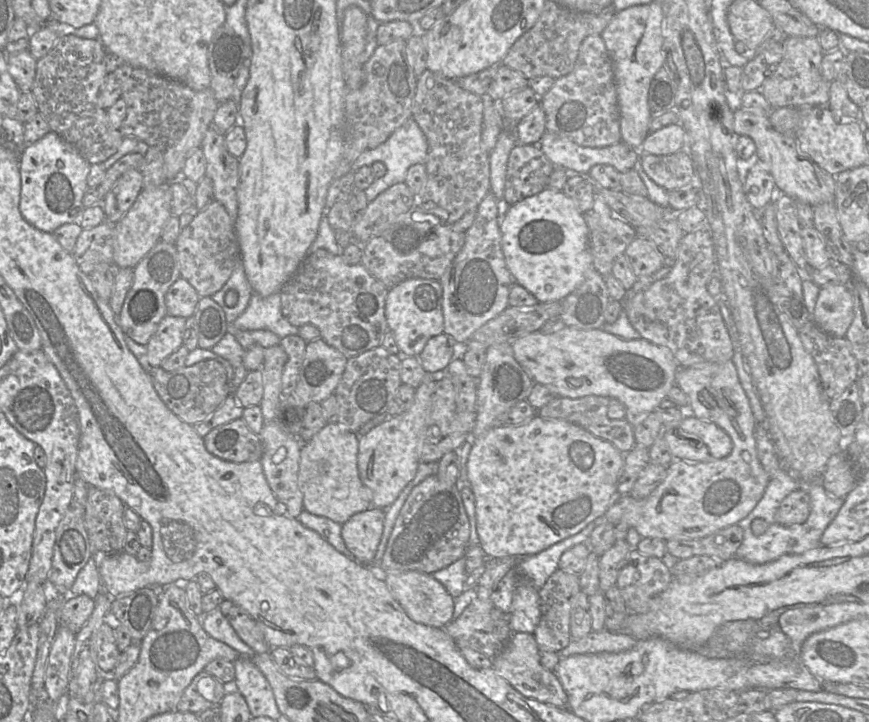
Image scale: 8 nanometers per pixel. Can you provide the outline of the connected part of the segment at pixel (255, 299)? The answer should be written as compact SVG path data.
M253 292L247 308L233 326L238 330L269 330L280 338L298 334L298 327L283 316L280 292L269 296Z

